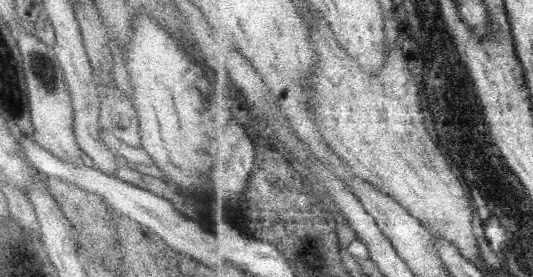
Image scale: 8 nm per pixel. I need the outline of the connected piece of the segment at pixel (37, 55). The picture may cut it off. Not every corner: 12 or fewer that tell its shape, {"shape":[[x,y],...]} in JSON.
{"shape":[[21,28],[29,137],[81,162],[62,68],[50,45]]}

